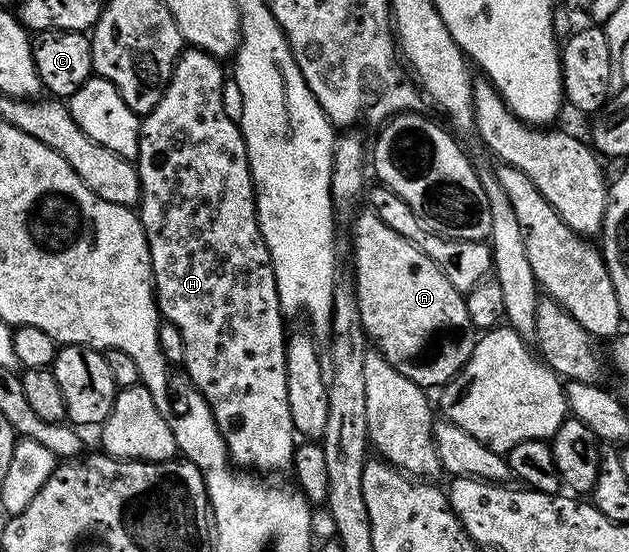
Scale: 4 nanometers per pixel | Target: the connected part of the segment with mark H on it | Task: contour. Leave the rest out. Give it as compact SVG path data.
M182 48L173 68L169 86L163 91L159 103L155 103L153 110L141 117L141 138L139 139L139 151L135 158L139 183L141 184L139 216L151 255L153 288L157 299L157 308L160 316L166 321L175 323L175 327L179 327L179 335L183 335L184 376L191 379L193 386L201 392L203 399L211 407L217 430L221 432L225 440L230 462L245 471L262 469L263 472L269 473L272 469L288 470L293 464L293 450L295 448L295 440L293 441L295 430L291 419L291 407L287 407L286 318L282 314L279 303L279 291L275 283L275 271L271 263L271 255L267 251L267 243L259 231L257 192L253 189L253 176L247 159L247 147L241 134L241 126L229 118L227 111L223 111L223 87L227 80L227 73L226 70L225 73L221 70L221 65L222 62L218 58L203 52L202 49Z

